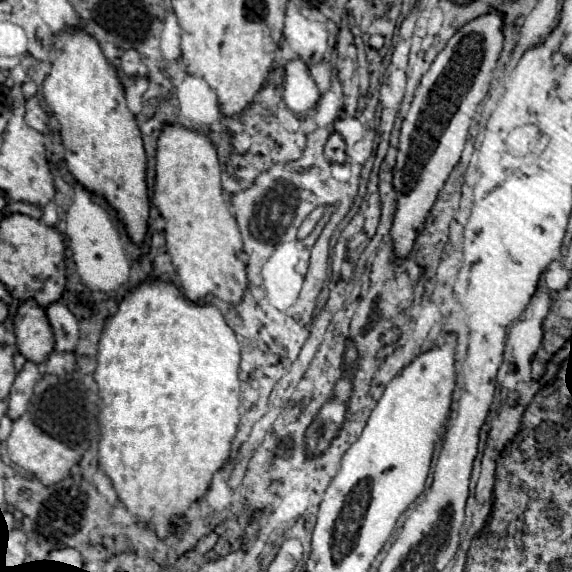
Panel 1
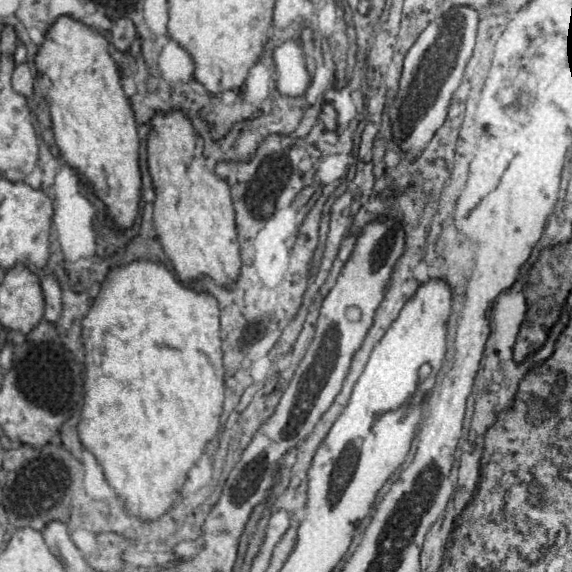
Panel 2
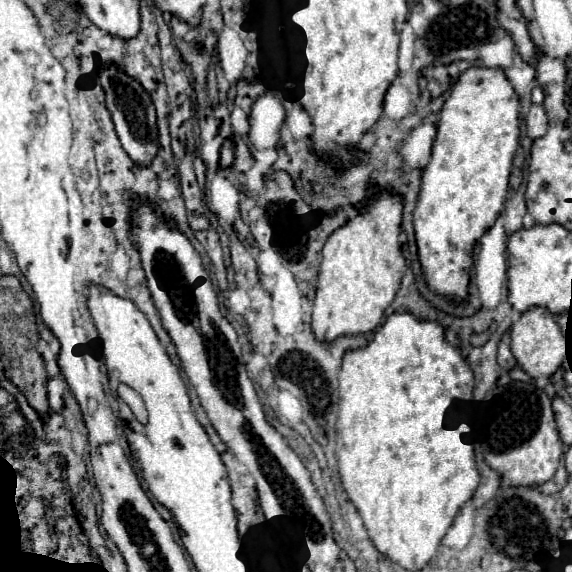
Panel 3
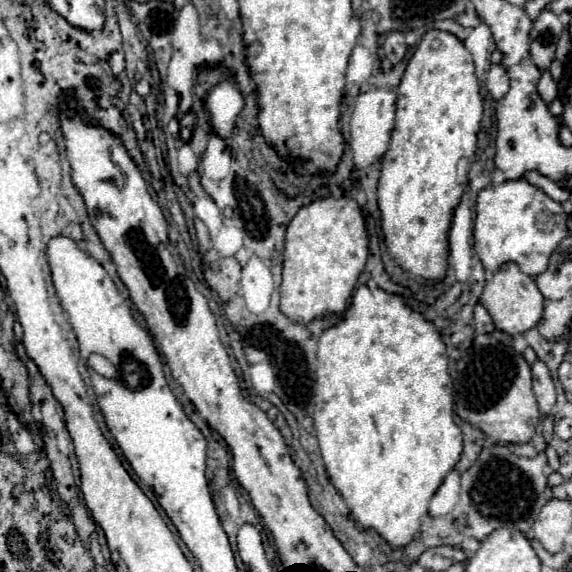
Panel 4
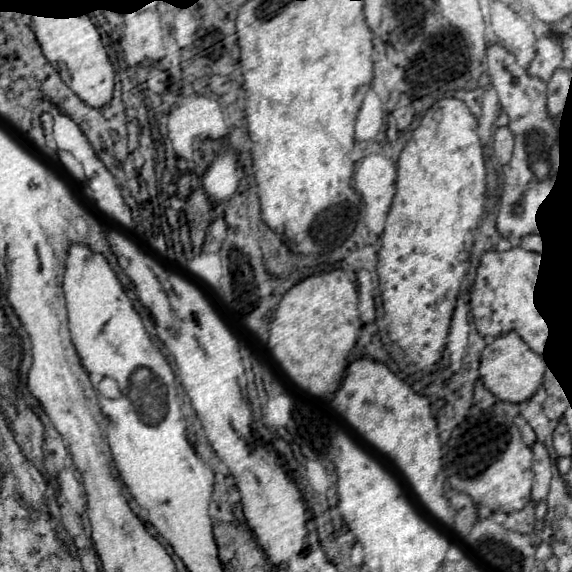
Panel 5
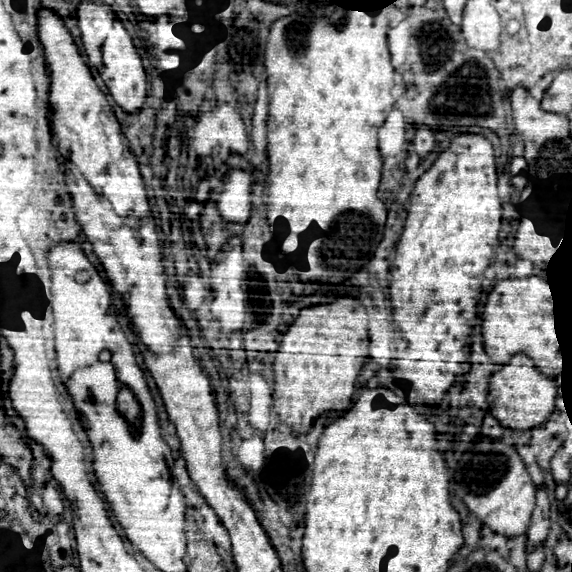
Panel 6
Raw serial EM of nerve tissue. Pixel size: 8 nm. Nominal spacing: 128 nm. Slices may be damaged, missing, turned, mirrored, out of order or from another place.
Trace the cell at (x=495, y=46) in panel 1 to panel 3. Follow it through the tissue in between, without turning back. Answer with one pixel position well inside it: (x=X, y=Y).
(x=134, y=116)

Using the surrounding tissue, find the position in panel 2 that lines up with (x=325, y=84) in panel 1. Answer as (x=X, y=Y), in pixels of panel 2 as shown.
(x=314, y=50)

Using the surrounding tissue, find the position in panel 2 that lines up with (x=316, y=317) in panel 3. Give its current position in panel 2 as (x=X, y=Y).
(x=241, y=282)

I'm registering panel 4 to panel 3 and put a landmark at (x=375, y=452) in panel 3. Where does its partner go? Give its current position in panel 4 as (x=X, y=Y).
(x=353, y=414)

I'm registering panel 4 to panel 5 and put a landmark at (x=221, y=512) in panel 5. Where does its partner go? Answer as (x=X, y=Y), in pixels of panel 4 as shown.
(x=212, y=476)

